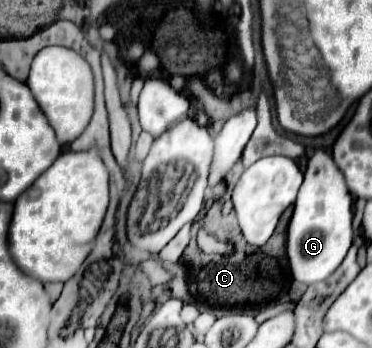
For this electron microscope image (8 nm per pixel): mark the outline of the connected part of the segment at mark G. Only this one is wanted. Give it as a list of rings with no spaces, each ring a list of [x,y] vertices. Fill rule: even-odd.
[[[317,149],[307,163],[305,181],[299,189],[295,211],[287,231],[287,257],[291,273],[301,283],[317,283],[327,279],[347,255],[353,241],[353,199],[345,187],[343,173],[335,167],[333,157]]]

